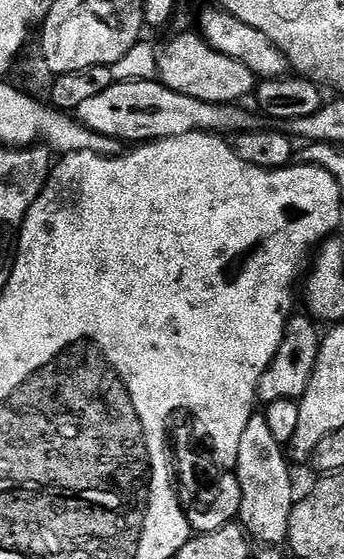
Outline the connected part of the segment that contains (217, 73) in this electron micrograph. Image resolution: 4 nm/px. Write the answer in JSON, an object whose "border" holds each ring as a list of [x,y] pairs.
{"border":[[[197,32],[182,33],[174,37],[166,45],[166,50],[157,58],[158,71],[162,84],[172,91],[195,97],[201,101],[216,101],[219,103],[234,103],[238,97],[246,97],[255,92],[256,78],[254,73],[244,63],[222,55],[216,51]]]}

